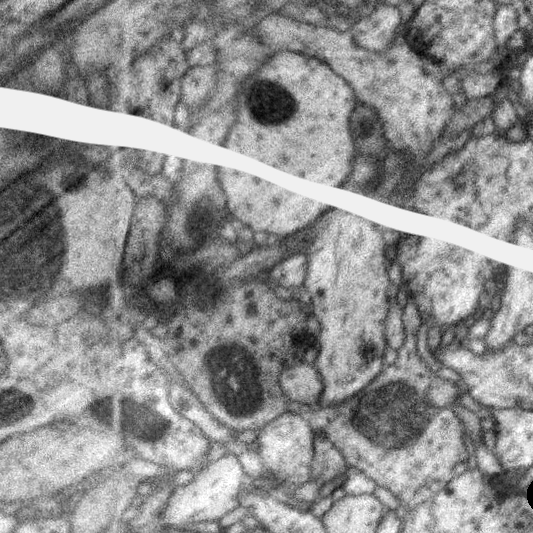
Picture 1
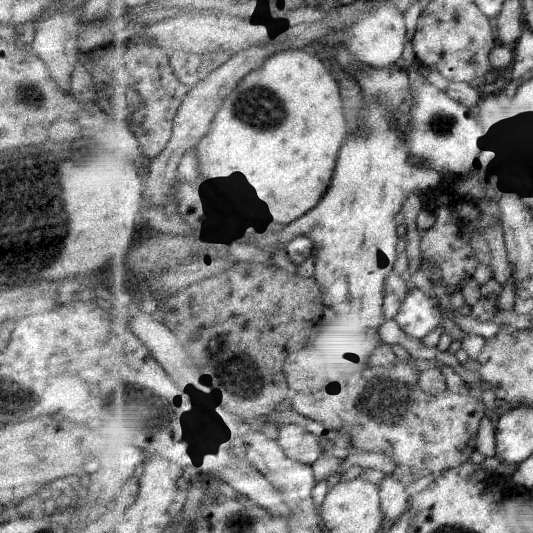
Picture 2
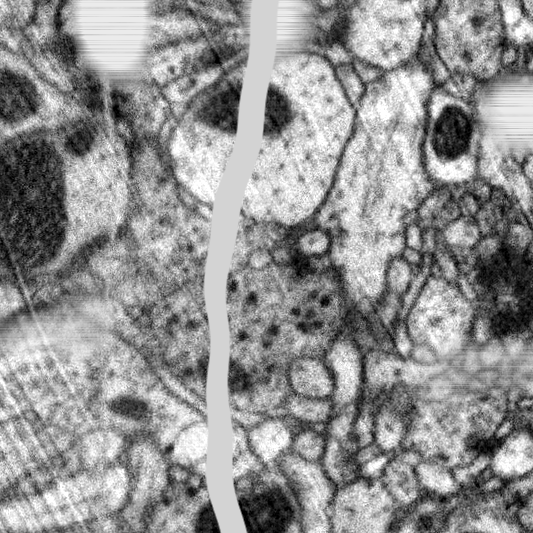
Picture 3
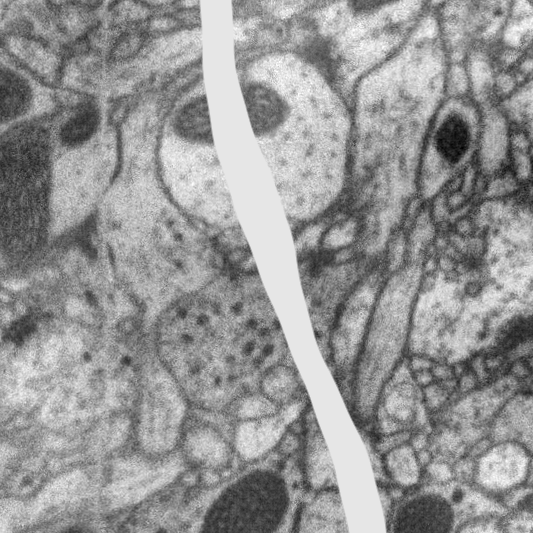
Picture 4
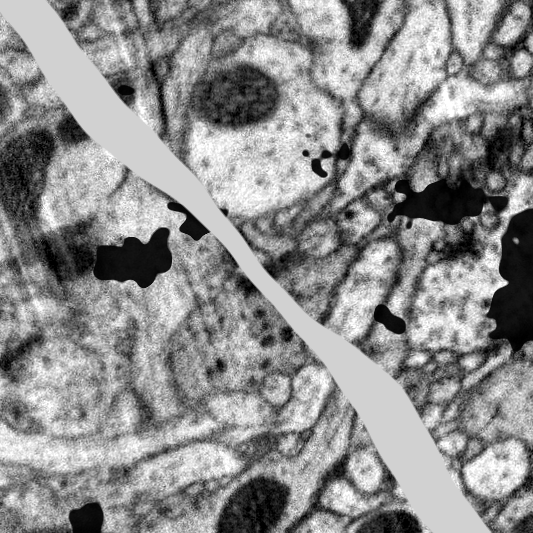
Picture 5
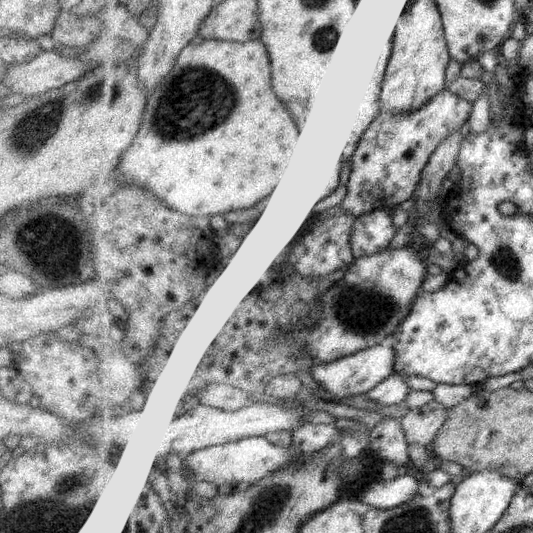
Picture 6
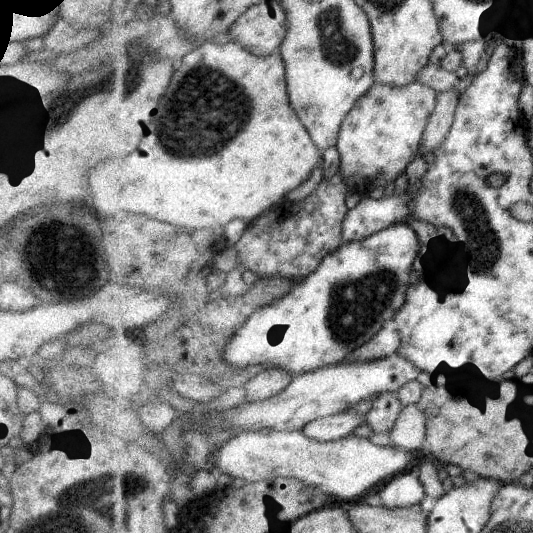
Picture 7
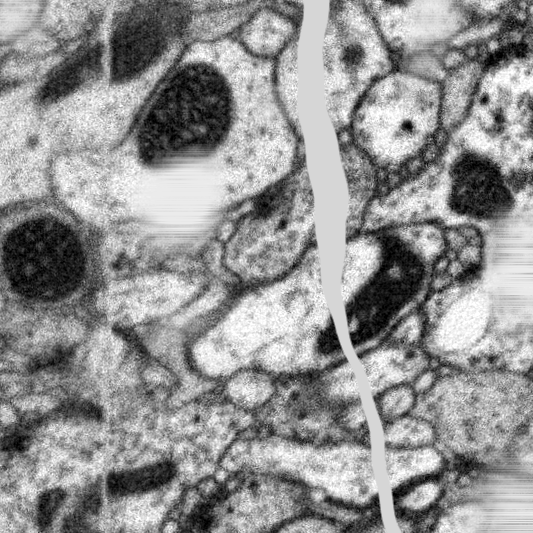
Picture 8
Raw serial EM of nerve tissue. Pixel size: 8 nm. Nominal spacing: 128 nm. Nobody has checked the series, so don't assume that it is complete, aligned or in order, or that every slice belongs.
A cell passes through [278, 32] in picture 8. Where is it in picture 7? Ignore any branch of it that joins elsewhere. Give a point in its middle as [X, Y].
[262, 30]

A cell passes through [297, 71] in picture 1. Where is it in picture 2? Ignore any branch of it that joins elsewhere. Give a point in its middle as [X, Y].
[273, 149]

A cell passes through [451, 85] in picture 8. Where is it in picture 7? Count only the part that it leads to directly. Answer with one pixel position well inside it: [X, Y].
[441, 123]

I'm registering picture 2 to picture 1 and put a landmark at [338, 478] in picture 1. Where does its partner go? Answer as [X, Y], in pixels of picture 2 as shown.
[341, 467]

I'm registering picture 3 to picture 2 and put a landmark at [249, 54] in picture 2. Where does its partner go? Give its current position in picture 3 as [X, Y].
[237, 54]

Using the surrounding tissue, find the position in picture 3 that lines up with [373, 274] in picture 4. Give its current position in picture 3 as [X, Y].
[365, 277]

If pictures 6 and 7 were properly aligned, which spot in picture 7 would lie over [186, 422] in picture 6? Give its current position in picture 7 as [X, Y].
[176, 417]

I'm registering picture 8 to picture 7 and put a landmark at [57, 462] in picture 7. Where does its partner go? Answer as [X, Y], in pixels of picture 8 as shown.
[42, 464]

